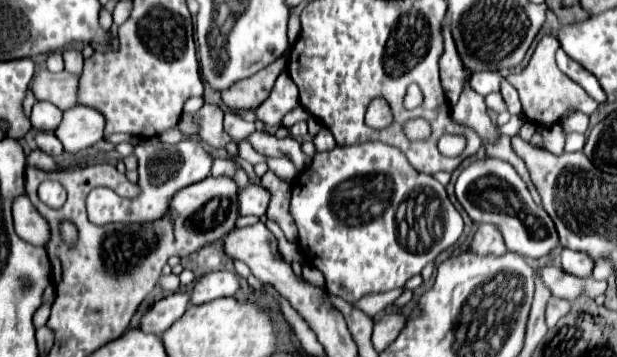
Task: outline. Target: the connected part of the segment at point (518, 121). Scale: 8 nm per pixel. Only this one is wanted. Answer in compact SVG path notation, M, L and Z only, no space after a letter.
M514 115L514 119L511 119L507 124L503 125L500 130L504 135L512 137L519 133L524 123L525 119L523 116Z

